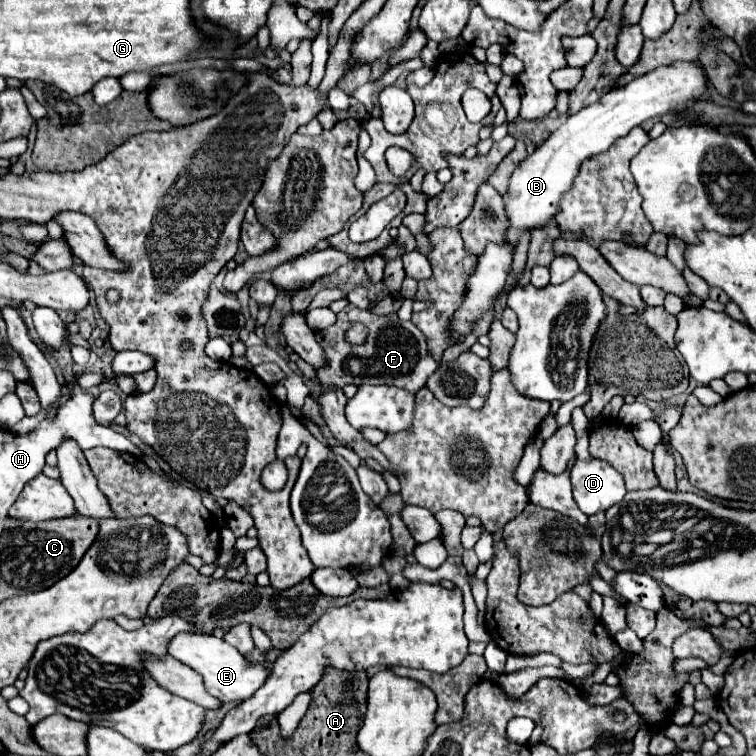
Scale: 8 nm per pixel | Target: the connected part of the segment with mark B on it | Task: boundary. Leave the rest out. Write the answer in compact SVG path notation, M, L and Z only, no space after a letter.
M677 61L669 67L657 67L655 71L635 77L625 87L617 87L603 95L597 103L581 109L577 115L571 115L551 137L535 149L511 175L509 193L503 197L505 209L511 221L507 237L511 243L517 243L523 229L533 229L545 225L557 213L559 199L565 191L571 189L575 175L579 173L581 161L609 149L615 139L629 133L629 129L641 125L643 121L665 115L675 107L685 107L695 101L705 91L707 79L705 71L697 63Z

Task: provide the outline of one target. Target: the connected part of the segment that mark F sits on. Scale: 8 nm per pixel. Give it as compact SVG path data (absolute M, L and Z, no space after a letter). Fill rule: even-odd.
M347 305L341 313L337 313L335 325L317 331L315 335L329 359L327 369L317 371L317 379L321 385L335 385L337 389L343 389L345 385L363 385L363 383L395 385L411 393L417 393L421 387L425 387L427 377L437 369L435 359L427 351L423 333L411 321L401 321L395 313L387 317L375 317L375 313L367 309ZM353 323L369 325L369 339L365 345L349 345L345 341L345 331Z

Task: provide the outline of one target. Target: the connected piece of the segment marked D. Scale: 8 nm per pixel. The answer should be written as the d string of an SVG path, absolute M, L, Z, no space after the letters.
M576 407L571 414L571 424L577 435L577 443L575 445L575 454L577 456L577 461L571 469L571 483L573 483L573 497L579 505L579 509L585 513L585 515L593 515L597 511L605 511L609 509L611 505L619 503L627 489L625 489L625 481L623 481L623 475L613 469L609 463L601 461L601 459L591 459L588 451L589 446L589 432L588 423L589 420L584 414L582 407Z

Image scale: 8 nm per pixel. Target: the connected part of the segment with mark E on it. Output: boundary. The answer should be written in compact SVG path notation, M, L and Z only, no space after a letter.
M179 633L177 637L171 639L167 651L169 651L171 657L175 657L181 663L195 669L205 679L207 691L211 695L219 697L223 703L227 703L227 701L239 701L241 703L247 697L253 697L255 691L271 675L271 669L267 669L263 663L257 663L257 661L251 661L251 659L243 657L233 645L225 643L223 639L219 639L215 635L207 635L207 633L205 635Z

